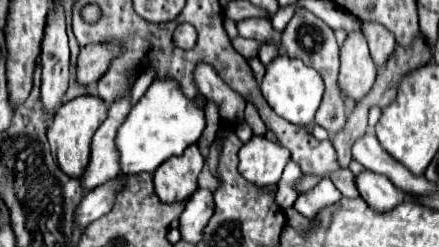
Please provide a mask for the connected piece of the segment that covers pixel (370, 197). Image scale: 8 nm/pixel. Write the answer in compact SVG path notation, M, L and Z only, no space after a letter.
M364 170L356 176L356 188L366 204L378 212L388 212L404 200L404 192L398 190L388 176Z

